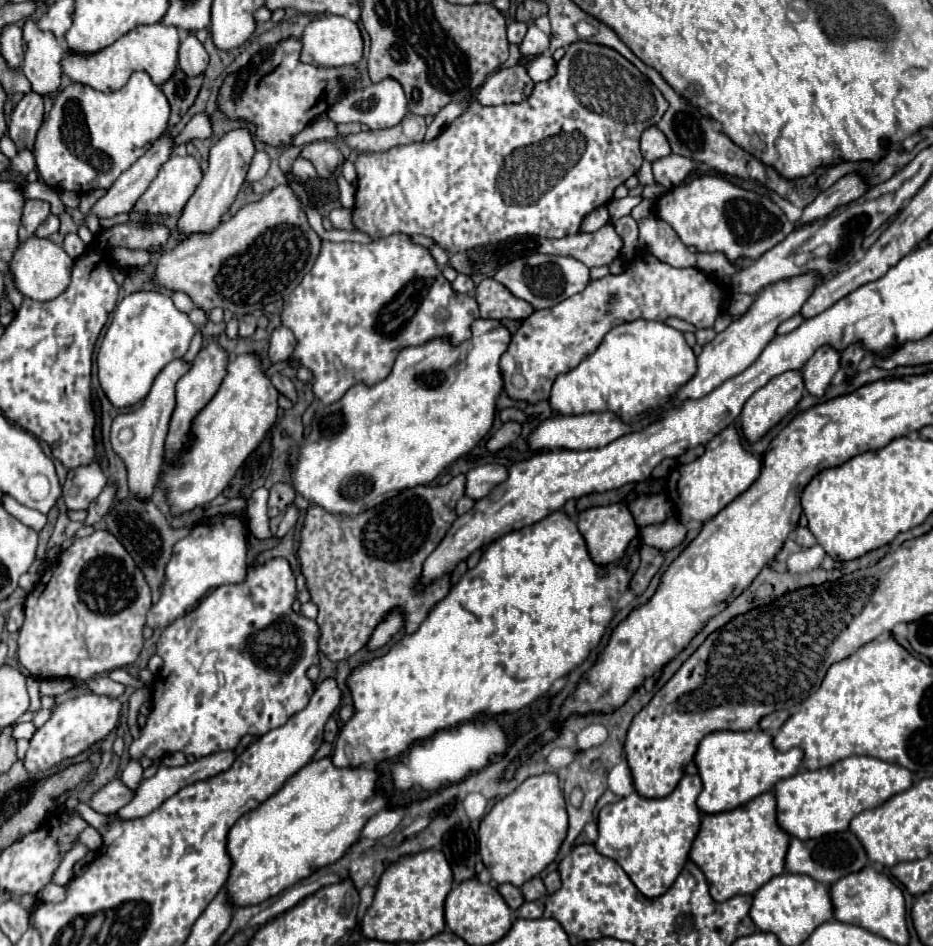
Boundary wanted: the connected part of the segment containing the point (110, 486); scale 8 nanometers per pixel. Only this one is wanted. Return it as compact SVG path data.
M107 483L107 487L101 491L101 495L91 503L91 507L87 509L87 525L93 525L93 523L97 523L99 519L103 519L105 515L107 515L107 511L111 509L111 505L113 505L113 499L115 499L115 495L117 495L117 485L115 483Z

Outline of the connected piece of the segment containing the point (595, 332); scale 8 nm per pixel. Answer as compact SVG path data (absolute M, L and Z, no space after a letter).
M641 253L629 261L619 275L609 273L601 279L591 279L579 295L571 295L571 299L555 307L533 311L531 317L521 323L509 349L501 357L505 393L515 401L537 405L549 399L555 377L577 367L581 359L597 349L605 333L613 327L641 317L653 321L679 317L697 329L705 329L713 327L725 299L727 287L719 279L713 281L695 267L675 269L651 253Z

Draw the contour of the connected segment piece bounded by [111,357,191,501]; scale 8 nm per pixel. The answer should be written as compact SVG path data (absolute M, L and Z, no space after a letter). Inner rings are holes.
M183 357L173 359L153 381L153 387L149 395L145 397L143 405L131 413L117 415L111 427L111 445L115 453L125 461L127 473L129 473L129 491L131 495L139 495L139 499L151 499L155 485L159 483L159 475L165 463L165 437L171 413L175 409L175 383L187 373L187 367L191 367L191 361L185 361ZM129 429L133 435L127 441L119 439L119 431Z

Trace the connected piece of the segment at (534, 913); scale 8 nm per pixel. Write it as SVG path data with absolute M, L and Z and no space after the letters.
M531 901L531 903L523 903L517 911L515 917L523 917L523 919L539 919L543 915L543 901Z

